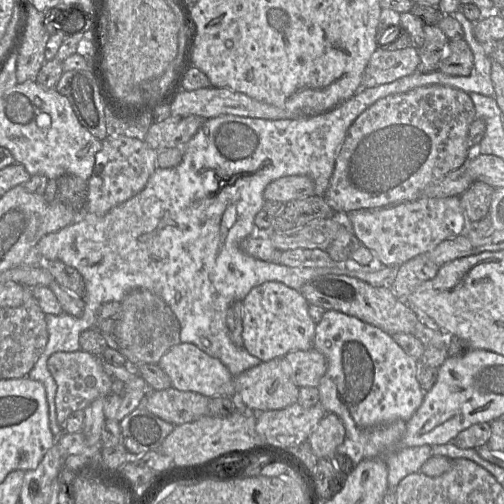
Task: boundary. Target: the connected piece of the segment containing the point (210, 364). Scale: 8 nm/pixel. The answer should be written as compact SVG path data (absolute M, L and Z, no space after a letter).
M192 343L171 347L159 360L158 365L171 379L172 387L180 391L199 393L208 398L215 396L235 397L234 377L216 358L200 350Z

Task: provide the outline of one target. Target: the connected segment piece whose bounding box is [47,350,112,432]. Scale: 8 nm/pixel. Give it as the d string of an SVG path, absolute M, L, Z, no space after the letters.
M82 350L56 352L48 359L47 366L57 384L56 419L63 432L64 424L70 414L77 410L84 410L94 400L105 398L112 393L112 381L103 370L101 356L95 356Z

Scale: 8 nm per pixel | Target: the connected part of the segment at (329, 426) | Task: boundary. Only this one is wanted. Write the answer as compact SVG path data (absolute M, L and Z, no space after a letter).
M326 413L310 433L307 441L318 459L332 459L345 438L345 427L334 413Z

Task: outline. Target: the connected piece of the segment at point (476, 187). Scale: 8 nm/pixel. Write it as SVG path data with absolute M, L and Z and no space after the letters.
M482 181L474 183L459 196L460 204L468 222L485 218L493 200L495 188Z

